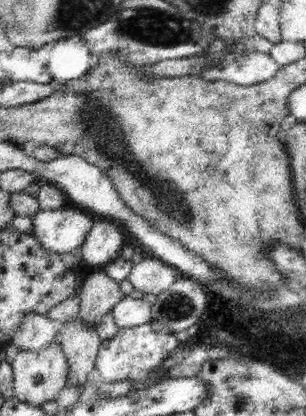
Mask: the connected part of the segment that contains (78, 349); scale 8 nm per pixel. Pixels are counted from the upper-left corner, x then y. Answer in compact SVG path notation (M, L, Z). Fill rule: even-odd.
M79 317L59 327L61 349L68 364L67 383L84 386L87 376L96 366L101 340L96 326L83 324Z

